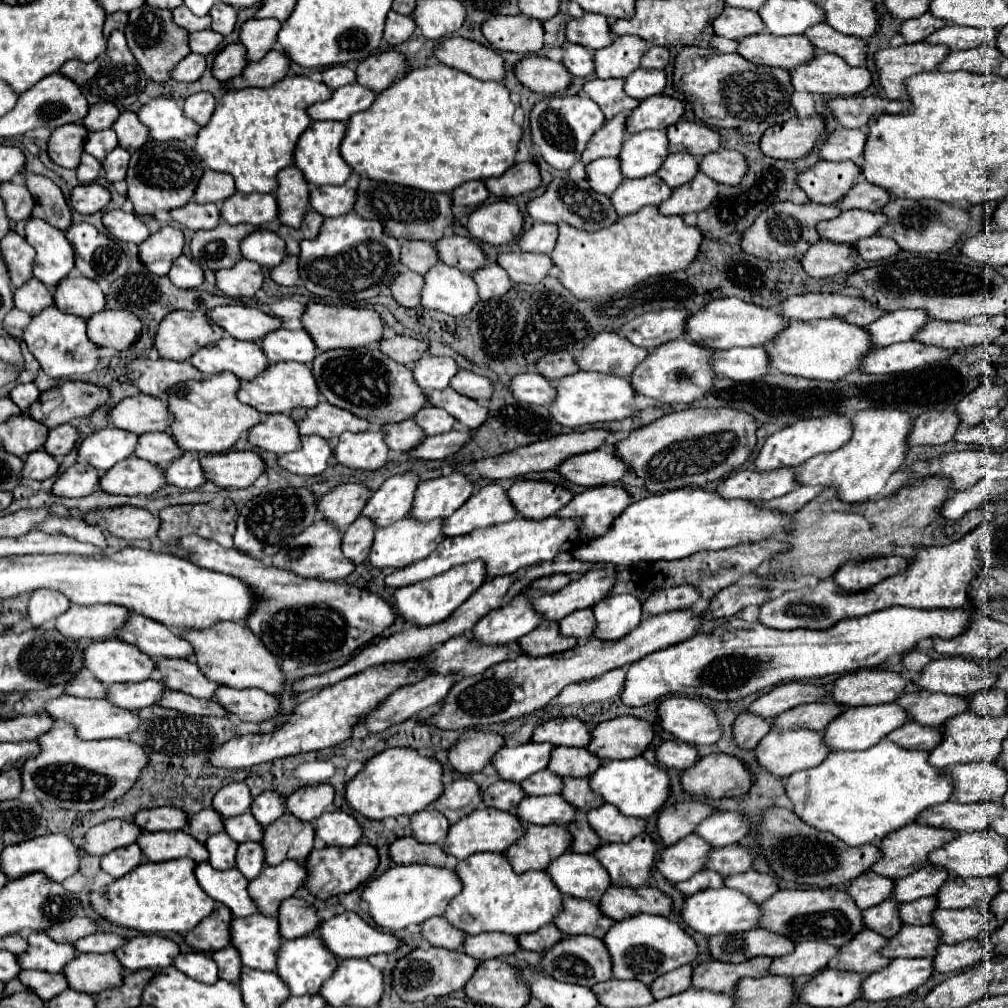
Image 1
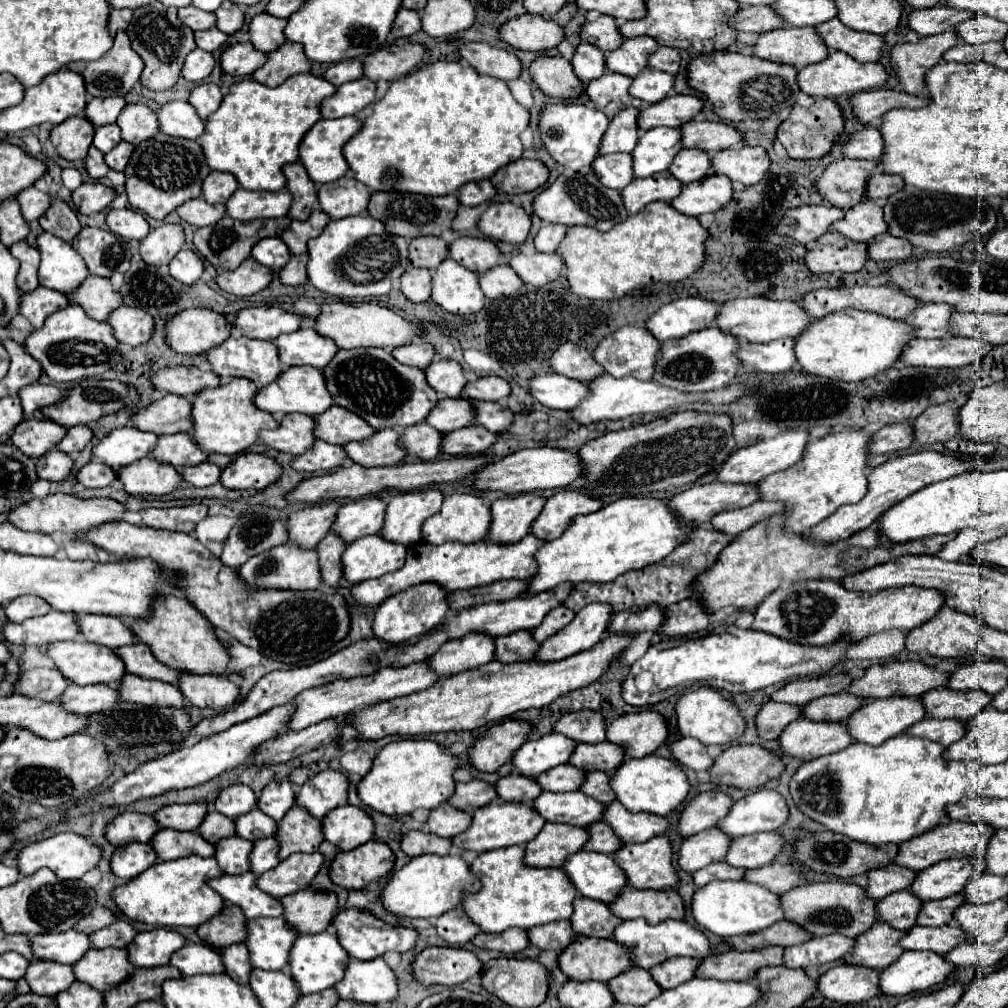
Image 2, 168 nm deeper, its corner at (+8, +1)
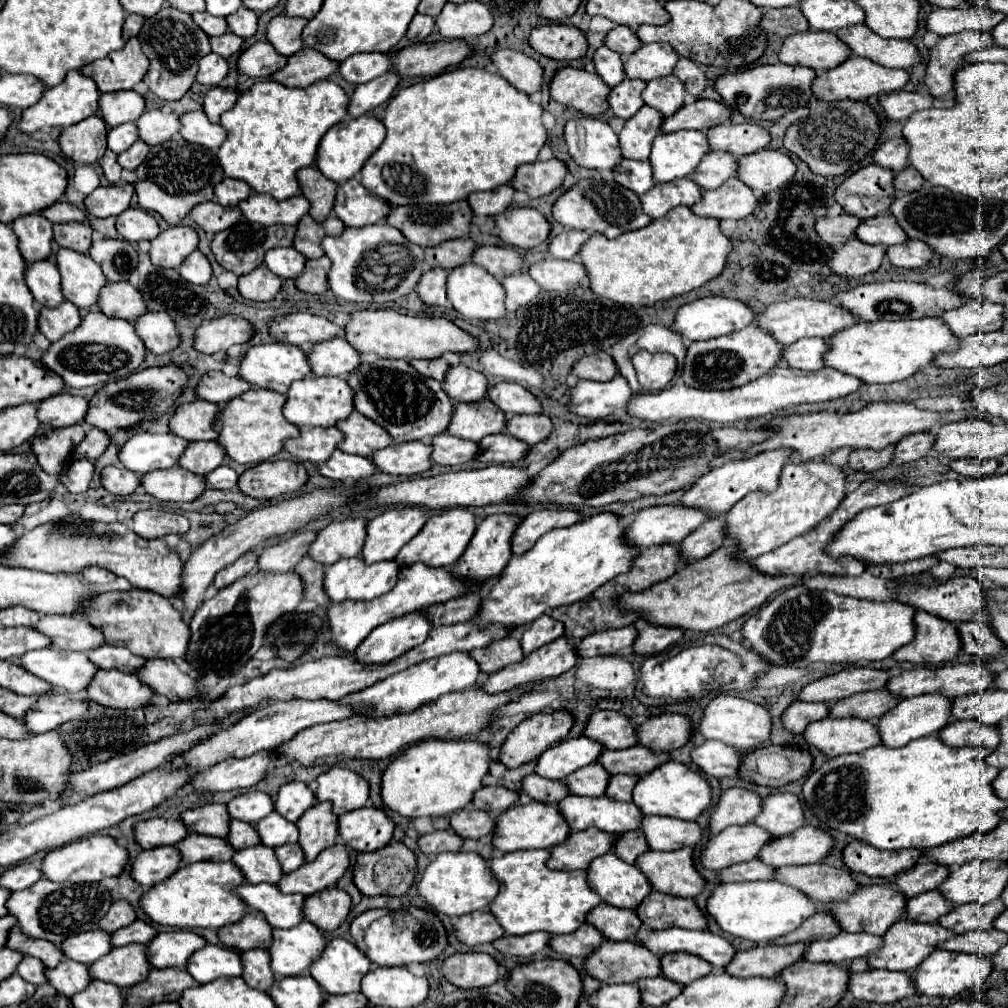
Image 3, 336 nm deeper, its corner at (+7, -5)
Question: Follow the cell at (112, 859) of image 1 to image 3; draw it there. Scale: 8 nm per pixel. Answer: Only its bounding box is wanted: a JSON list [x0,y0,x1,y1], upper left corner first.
[131,846,181,886]

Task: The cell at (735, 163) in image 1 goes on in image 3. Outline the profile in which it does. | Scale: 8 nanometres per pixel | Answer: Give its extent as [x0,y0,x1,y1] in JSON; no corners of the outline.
[737,150,795,194]

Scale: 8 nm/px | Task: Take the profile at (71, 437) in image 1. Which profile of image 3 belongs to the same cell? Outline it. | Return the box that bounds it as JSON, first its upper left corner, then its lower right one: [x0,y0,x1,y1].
[73,428,109,460]

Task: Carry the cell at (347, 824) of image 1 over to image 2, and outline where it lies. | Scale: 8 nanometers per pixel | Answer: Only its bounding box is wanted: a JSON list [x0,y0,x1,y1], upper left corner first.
[322,804,374,850]

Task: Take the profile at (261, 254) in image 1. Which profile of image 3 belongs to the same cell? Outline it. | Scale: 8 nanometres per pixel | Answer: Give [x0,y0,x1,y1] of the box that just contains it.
[263,248,305,278]

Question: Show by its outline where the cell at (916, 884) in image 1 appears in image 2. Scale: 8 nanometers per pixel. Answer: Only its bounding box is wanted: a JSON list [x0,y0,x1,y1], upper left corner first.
[910,858,984,900]

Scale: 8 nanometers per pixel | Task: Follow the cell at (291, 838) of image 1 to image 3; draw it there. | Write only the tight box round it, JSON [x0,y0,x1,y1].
[295,802,337,862]

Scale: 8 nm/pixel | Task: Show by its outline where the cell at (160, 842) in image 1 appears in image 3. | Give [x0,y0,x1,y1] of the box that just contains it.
[175,834,235,864]

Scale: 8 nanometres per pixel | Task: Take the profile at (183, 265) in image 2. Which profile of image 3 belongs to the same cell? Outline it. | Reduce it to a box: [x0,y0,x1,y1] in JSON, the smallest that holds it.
[179,250,211,286]

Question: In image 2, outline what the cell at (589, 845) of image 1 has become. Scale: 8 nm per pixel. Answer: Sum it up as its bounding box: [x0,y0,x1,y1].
[584,822,622,854]

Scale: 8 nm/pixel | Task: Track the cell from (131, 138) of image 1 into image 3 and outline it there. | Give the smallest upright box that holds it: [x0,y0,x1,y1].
[135,110,179,146]

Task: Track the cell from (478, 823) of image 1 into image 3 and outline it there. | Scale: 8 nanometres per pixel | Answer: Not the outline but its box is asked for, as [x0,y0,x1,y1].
[493,802,569,852]

